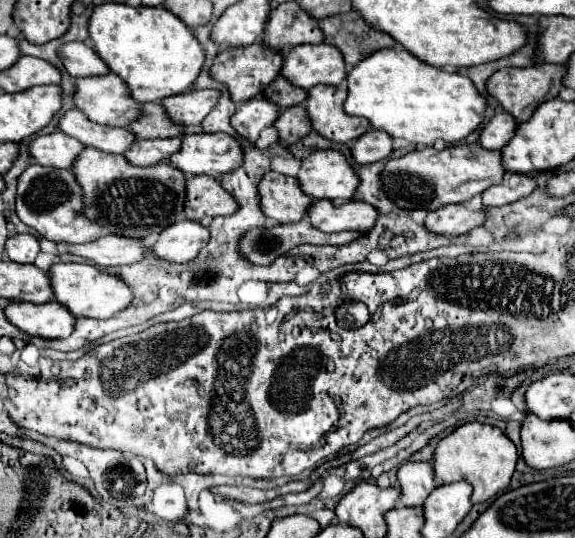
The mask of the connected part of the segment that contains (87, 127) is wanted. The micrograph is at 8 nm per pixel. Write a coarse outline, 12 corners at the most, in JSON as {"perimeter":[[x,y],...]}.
{"perimeter":[[79,109],[59,119],[59,131],[103,153],[123,153],[129,129],[89,121]]}

